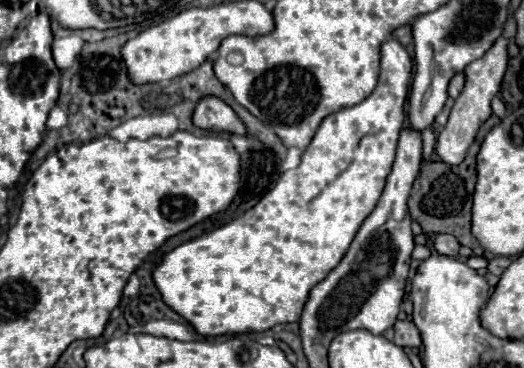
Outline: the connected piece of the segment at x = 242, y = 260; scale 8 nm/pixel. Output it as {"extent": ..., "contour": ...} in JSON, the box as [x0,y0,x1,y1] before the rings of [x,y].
{"extent":[154,38,412,336],"contour":[[[390,38],[382,44],[380,80],[376,90],[356,106],[342,108],[330,114],[320,124],[316,136],[306,148],[298,168],[282,174],[278,184],[262,196],[262,200],[250,208],[244,216],[197,237],[164,256],[154,270],[154,282],[162,294],[162,300],[184,316],[198,334],[222,336],[242,332],[266,332],[276,324],[298,322],[306,294],[312,286],[322,282],[334,266],[346,254],[358,226],[366,220],[366,214],[374,210],[386,178],[392,170],[398,136],[404,124],[404,104],[412,80],[412,58],[400,42]]]}

